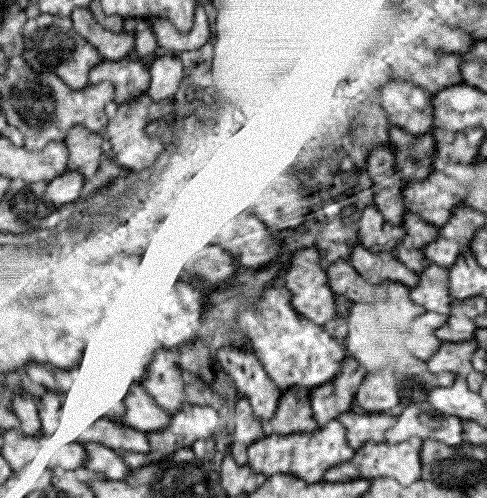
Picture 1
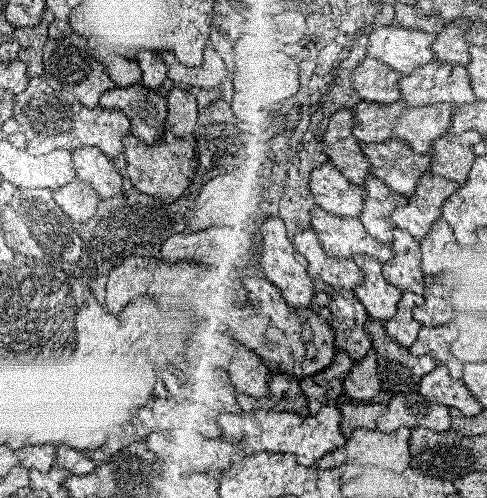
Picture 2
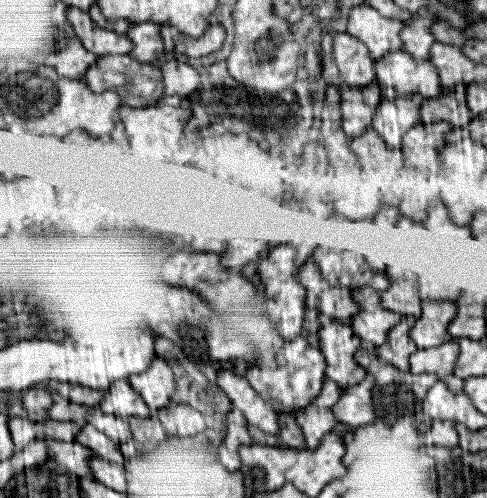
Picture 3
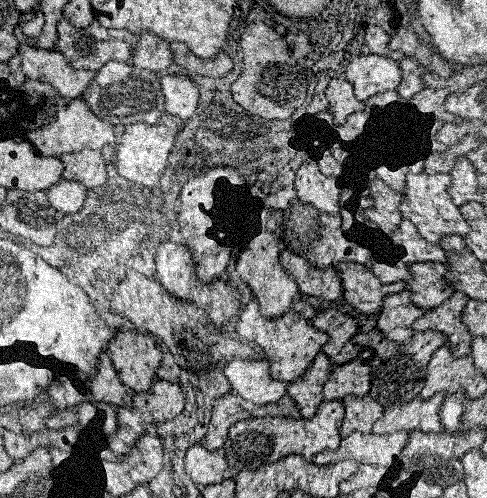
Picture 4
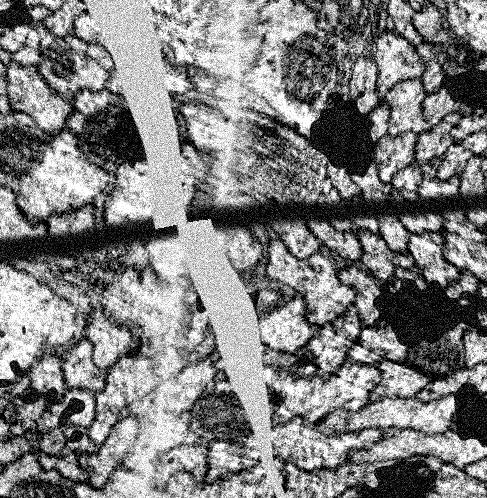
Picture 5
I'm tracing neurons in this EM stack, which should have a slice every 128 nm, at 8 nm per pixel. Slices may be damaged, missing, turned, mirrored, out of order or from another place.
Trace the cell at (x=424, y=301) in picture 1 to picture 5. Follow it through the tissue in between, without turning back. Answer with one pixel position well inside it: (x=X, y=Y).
(x=393, y=232)

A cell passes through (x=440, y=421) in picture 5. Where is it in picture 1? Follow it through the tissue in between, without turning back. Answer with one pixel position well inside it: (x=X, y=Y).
(x=400, y=460)

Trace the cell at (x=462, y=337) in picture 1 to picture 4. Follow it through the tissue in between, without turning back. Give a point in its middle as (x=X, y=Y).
(x=430, y=291)

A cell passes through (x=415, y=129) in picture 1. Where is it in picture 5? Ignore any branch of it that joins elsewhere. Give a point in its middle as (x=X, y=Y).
(x=364, y=75)

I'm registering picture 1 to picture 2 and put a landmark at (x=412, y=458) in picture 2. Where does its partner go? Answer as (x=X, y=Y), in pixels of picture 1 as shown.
(x=428, y=469)

